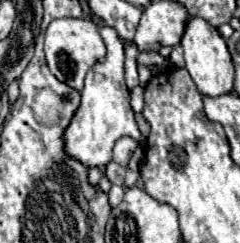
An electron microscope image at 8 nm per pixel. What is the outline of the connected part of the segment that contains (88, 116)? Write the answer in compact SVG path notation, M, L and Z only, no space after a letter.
M101 27L101 37L107 45L105 61L93 65L93 69L85 77L85 87L81 91L81 103L75 111L71 123L67 125L63 139L65 139L65 153L67 157L77 159L85 167L105 167L111 161L111 149L113 143L119 137L133 137L137 143L143 141L143 135L139 133L135 113L129 105L129 89L125 85L123 77L123 43L117 37L113 27Z

